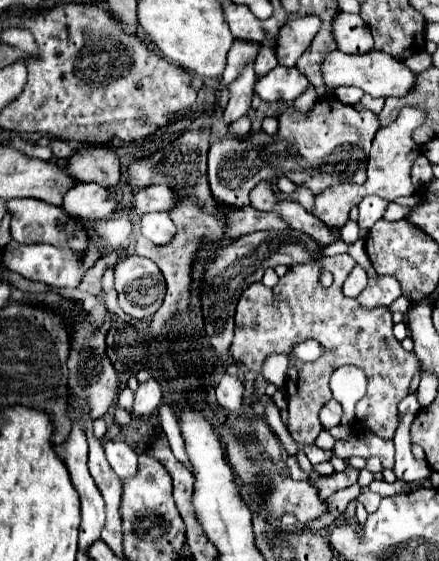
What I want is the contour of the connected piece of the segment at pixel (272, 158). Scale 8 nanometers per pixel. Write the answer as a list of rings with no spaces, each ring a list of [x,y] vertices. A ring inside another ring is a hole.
[[[329,95],[315,103],[309,115],[299,113],[295,107],[285,109],[285,113],[279,117],[279,133],[269,137],[267,133],[257,133],[243,141],[219,141],[211,145],[209,151],[209,165],[207,165],[207,179],[211,195],[217,203],[223,203],[227,207],[251,207],[249,193],[253,191],[255,183],[263,179],[277,179],[287,177],[297,185],[309,187],[313,193],[323,191],[323,187],[329,187],[331,183],[363,183],[365,173],[357,173],[361,169],[361,161],[367,155],[367,149],[371,147],[371,141],[381,127],[379,117],[371,111],[355,111],[351,105],[343,105],[337,97]],[[341,147],[341,157],[329,157],[335,149]]]

